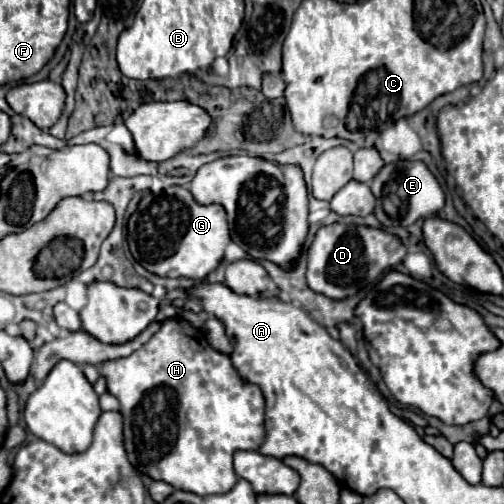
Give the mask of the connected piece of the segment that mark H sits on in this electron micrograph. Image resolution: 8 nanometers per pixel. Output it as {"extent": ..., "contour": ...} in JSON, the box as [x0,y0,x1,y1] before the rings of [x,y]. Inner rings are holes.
{"extent":[101,317,265,495],"contour":[[[181,317],[165,319],[161,329],[129,357],[103,363],[101,375],[107,379],[107,389],[121,403],[125,451],[131,465],[151,479],[169,483],[173,489],[197,495],[227,493],[237,483],[233,453],[237,449],[255,451],[265,441],[265,399],[261,389],[243,381],[231,365],[229,355],[217,353],[205,335]]]}

